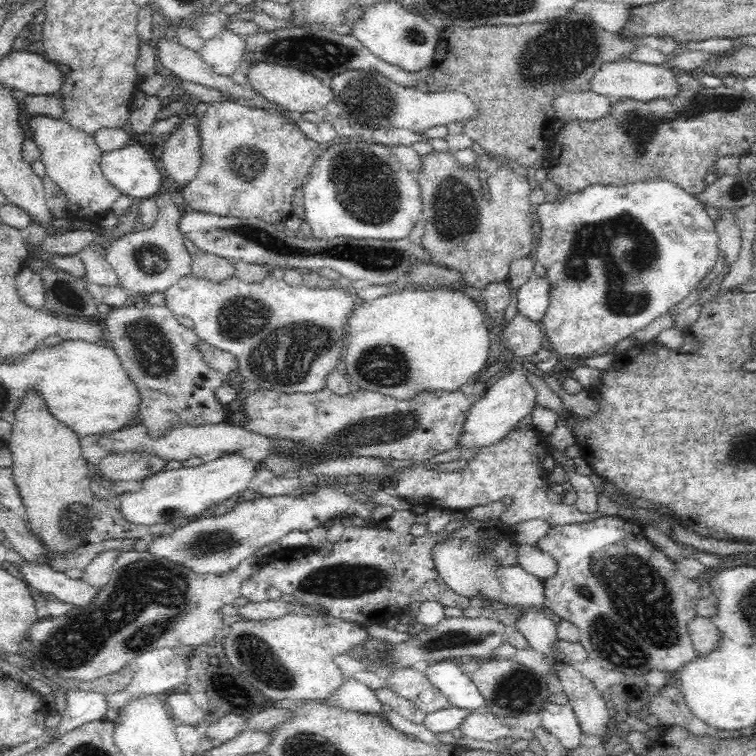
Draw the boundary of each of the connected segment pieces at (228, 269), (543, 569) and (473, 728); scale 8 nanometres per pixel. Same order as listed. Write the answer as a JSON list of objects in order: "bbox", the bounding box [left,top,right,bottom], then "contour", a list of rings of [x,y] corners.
[{"bbox":[183,236,236,284],"contour":[[[185,236],[183,241],[192,255],[191,275],[194,278],[215,280],[218,284],[222,284],[224,280],[235,276],[236,268],[232,261],[200,249],[190,237]]]},{"bbox":[517,545,558,579],"contour":[[[520,545],[517,554],[520,569],[536,579],[548,579],[558,570],[558,565],[552,556],[542,552],[537,546]]]},{"bbox":[457,711,534,742],"contour":[[[488,711],[467,714],[457,728],[465,737],[484,740],[484,742],[492,742],[506,736],[514,738],[520,736],[520,738],[526,738],[527,741],[534,738],[534,733],[528,732],[528,728],[520,728],[518,725],[514,728],[502,726],[497,721],[497,717]]]}]

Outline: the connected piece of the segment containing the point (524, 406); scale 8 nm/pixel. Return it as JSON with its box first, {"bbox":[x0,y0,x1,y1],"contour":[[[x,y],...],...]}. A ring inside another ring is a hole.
{"bbox":[460,367,537,448],"contour":[[[509,367],[492,387],[487,388],[484,396],[471,406],[464,424],[464,434],[460,438],[460,448],[476,448],[502,440],[526,414],[531,414],[534,404],[537,404],[536,392],[526,379],[525,371]]]}

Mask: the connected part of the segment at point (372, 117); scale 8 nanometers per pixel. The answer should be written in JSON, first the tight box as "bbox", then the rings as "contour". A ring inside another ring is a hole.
{"bbox":[330,70,480,134],"contour":[[[346,70],[334,76],[330,83],[335,95],[333,102],[342,108],[340,119],[354,120],[367,131],[408,128],[416,134],[422,134],[430,128],[474,120],[480,112],[478,105],[466,94],[454,90],[431,93],[403,87],[372,70]]]}

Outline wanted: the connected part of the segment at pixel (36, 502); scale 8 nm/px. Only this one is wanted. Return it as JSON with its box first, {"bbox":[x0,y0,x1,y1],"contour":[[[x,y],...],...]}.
{"bbox":[8,387,95,554],"contour":[[[38,387],[26,389],[15,406],[15,421],[12,424],[8,449],[12,457],[12,472],[14,483],[21,492],[28,526],[44,542],[48,549],[64,554],[70,552],[87,541],[93,534],[95,512],[93,510],[94,495],[91,492],[91,481],[85,456],[80,448],[80,435],[69,426],[60,422],[48,409],[46,399],[40,395]]]}

